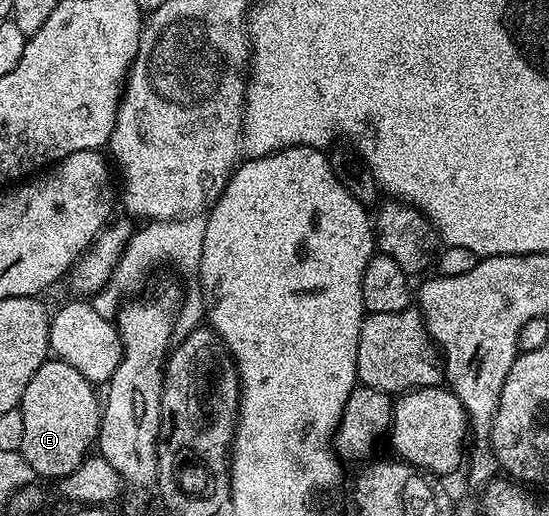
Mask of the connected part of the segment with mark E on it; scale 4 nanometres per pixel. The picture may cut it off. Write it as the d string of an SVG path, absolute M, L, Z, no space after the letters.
M48 357L29 377L29 385L25 385L25 393L21 397L18 408L25 421L25 433L17 440L17 450L24 455L25 461L35 470L40 480L52 479L58 481L73 473L82 465L83 460L92 454L99 438L99 424L101 422L101 399L95 396L96 388L86 380L71 365L63 359Z

